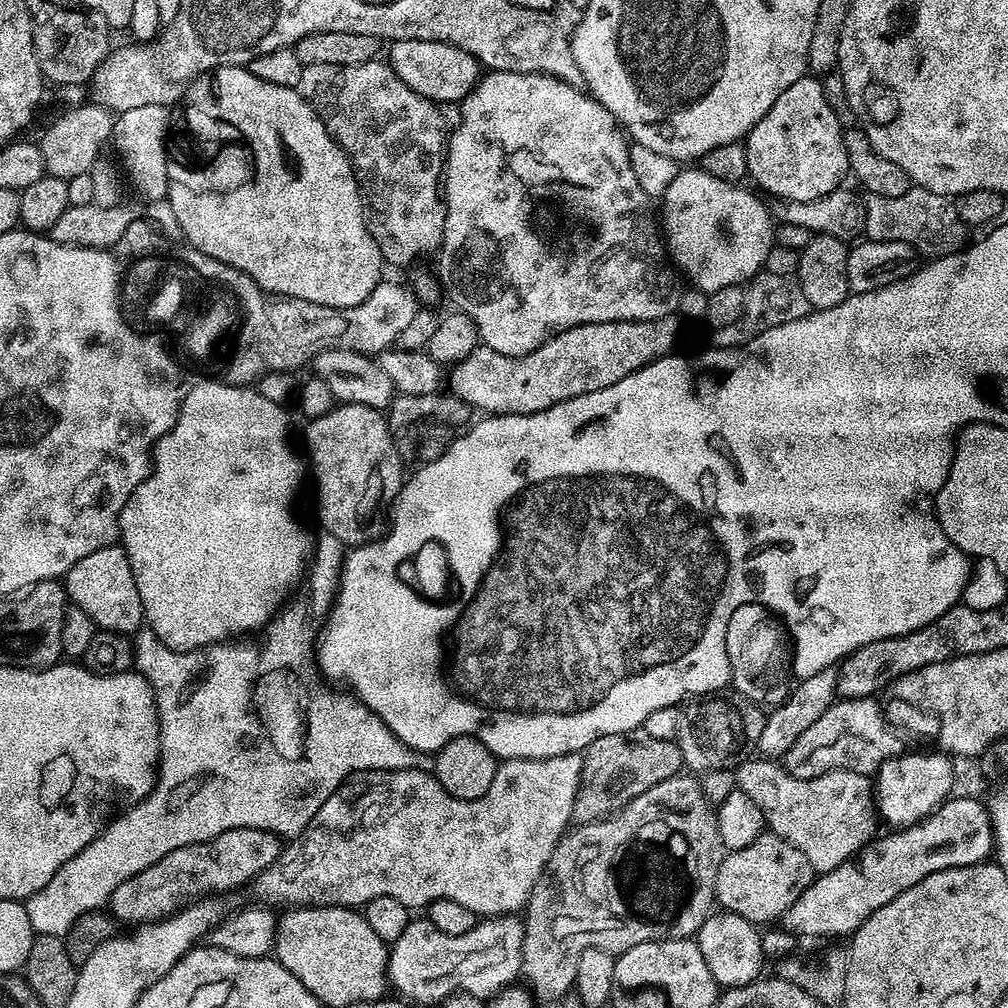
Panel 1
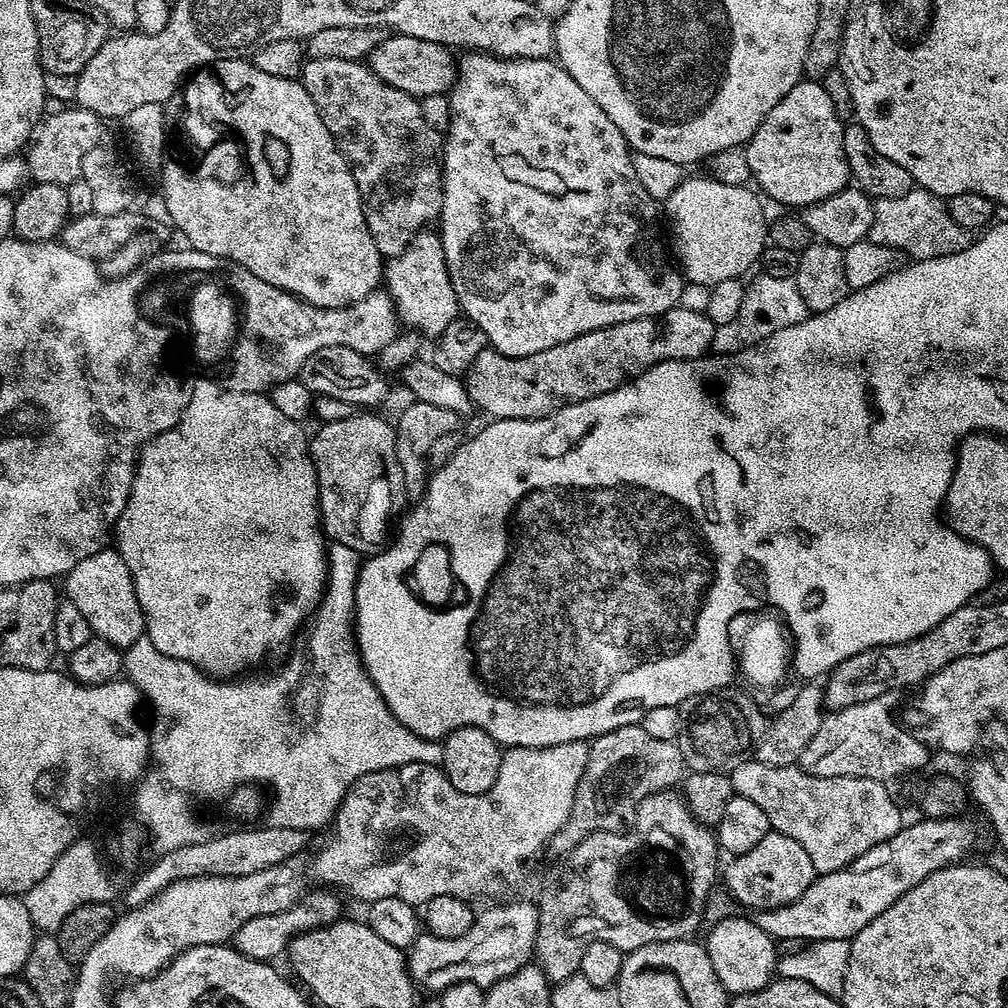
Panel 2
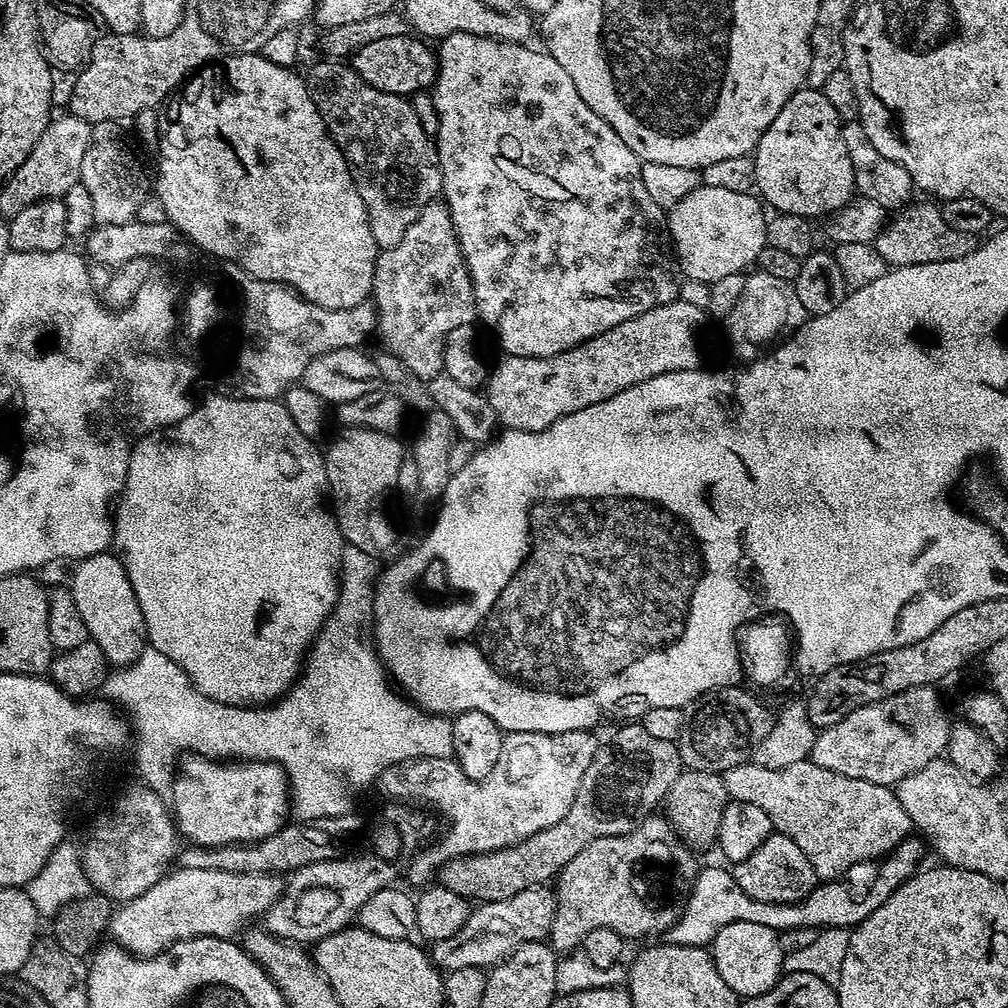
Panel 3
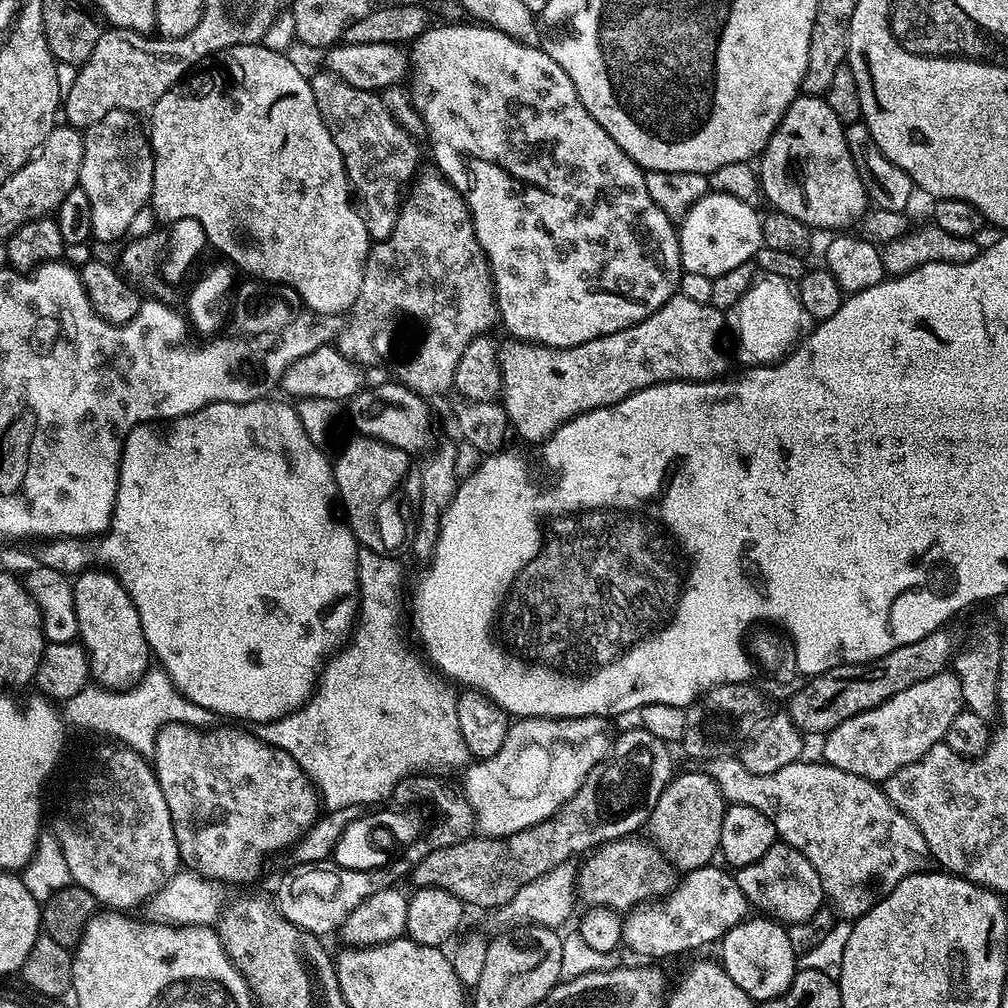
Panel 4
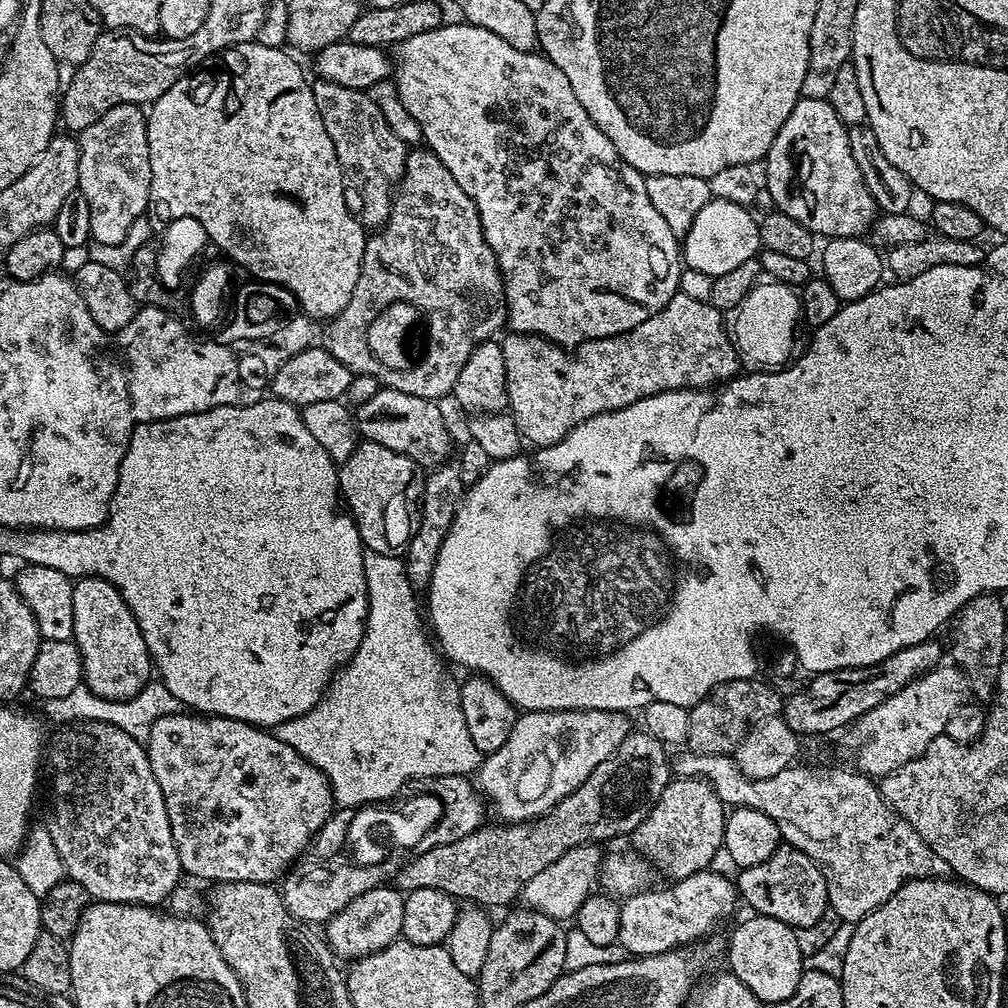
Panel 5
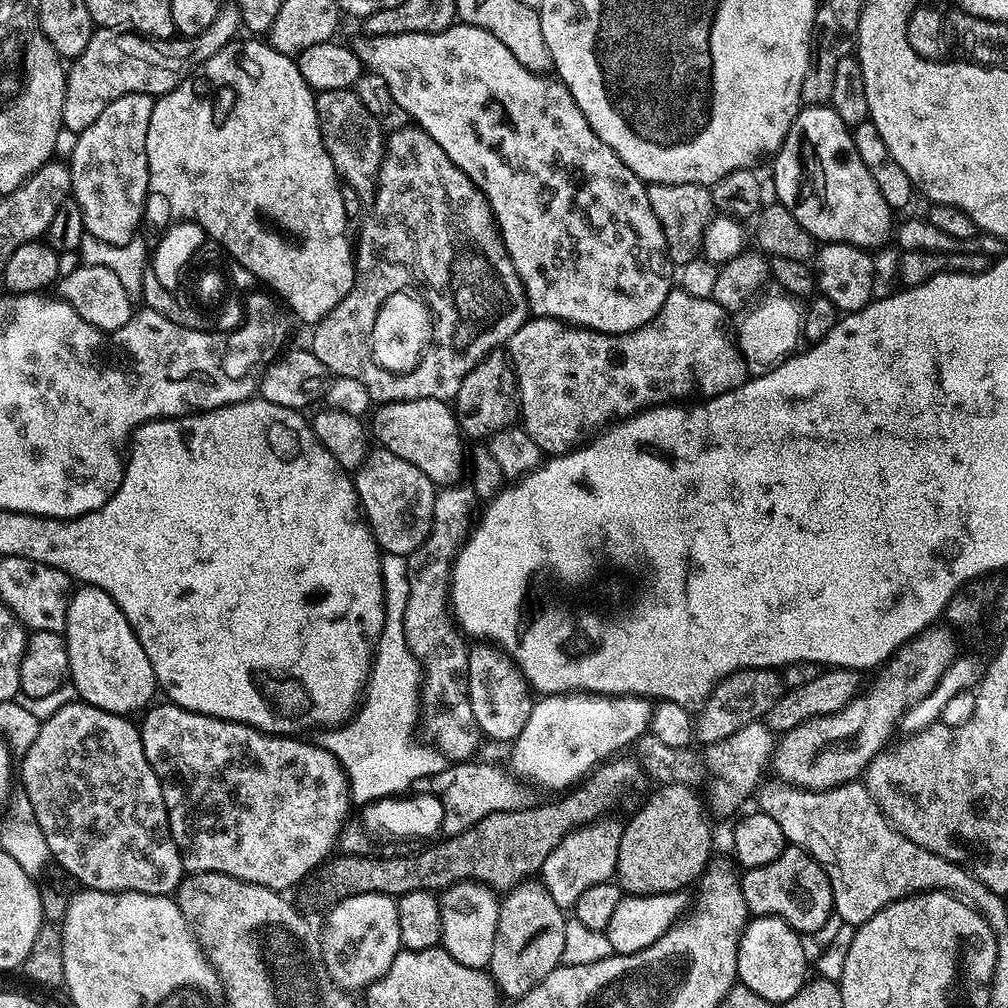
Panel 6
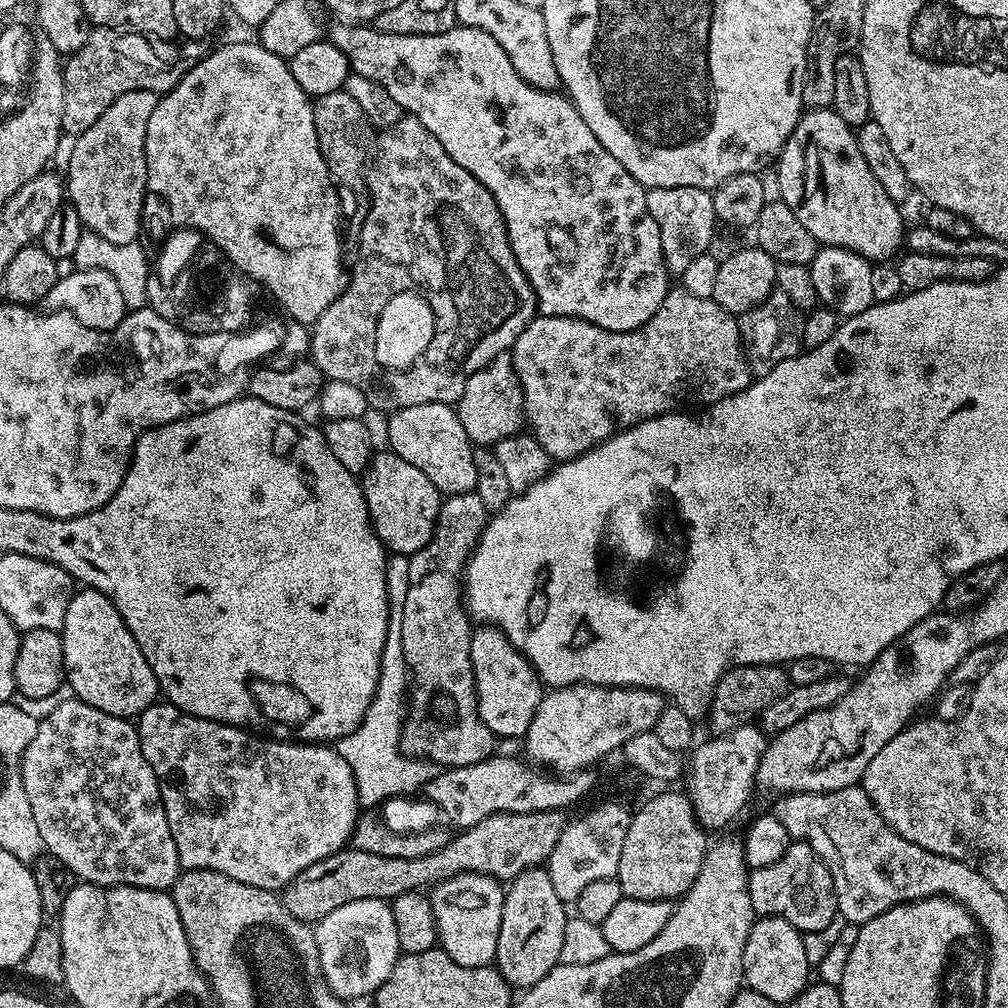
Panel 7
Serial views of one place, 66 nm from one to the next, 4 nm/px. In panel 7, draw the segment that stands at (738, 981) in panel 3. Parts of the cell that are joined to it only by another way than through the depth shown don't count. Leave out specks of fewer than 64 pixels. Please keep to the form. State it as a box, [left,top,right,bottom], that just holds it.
[742,916,810,1006]

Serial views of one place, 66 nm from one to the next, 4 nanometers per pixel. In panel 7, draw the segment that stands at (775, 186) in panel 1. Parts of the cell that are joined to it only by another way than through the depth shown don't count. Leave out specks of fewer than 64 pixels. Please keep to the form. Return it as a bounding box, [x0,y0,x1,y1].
[778,108,906,262]

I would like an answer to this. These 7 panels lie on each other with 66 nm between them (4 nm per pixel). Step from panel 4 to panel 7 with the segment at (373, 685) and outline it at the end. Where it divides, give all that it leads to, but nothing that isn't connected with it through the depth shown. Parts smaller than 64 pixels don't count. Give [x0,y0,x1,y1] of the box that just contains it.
[334,555,438,809]

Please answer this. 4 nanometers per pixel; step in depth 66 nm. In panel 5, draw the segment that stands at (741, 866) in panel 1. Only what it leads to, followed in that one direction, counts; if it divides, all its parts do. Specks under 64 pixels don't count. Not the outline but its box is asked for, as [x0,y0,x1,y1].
[734,842,829,930]

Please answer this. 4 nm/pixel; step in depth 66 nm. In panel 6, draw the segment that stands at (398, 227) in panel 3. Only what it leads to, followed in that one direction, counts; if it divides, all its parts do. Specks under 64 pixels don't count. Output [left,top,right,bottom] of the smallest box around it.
[316,88,386,206]

